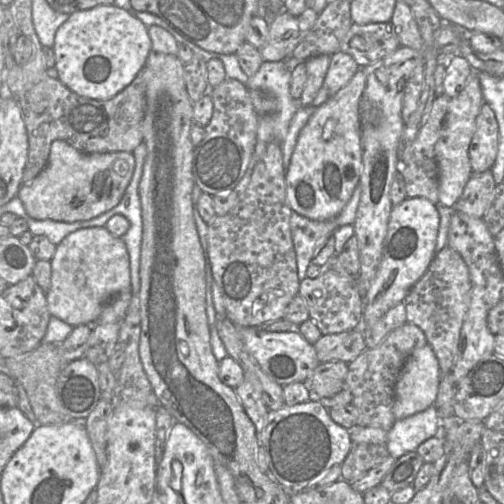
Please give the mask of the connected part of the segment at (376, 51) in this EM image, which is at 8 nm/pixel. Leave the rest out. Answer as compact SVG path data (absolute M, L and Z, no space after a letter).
M391 21L365 25L352 23L339 51L349 54L360 68L365 68L388 57L399 47Z

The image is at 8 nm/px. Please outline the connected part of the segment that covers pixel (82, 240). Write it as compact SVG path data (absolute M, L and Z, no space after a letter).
M105 227L78 229L68 234L58 245L51 260L51 282L46 292L46 301L52 316L76 327L97 322L104 305L115 295L130 290L129 255L120 237L113 236Z

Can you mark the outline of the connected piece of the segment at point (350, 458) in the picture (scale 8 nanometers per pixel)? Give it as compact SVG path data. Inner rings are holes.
M352 443L350 452L341 464L341 475L345 481L354 482L389 455L386 444Z

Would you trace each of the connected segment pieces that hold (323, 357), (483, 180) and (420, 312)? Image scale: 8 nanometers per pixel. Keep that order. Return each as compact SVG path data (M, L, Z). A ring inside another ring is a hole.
M356 329L322 334L313 345L320 363L333 360L350 363L367 349L362 332Z
M492 171L471 174L464 190L454 205L454 211L460 211L476 218L483 218L495 190Z
M446 245L435 254L425 274L403 300L407 322L415 324L424 332L438 359L442 375L452 372L470 296L471 281L468 267L461 255Z

